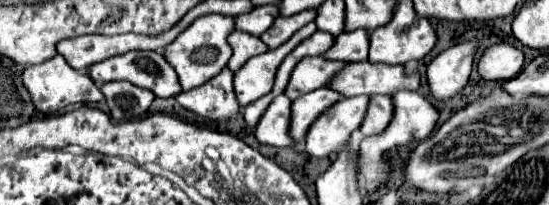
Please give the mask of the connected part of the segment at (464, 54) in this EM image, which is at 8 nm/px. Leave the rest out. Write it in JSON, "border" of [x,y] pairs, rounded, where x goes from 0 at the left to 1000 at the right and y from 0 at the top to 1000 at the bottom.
{"border":[[[843,200],[800,259],[778,317],[778,405],[792,493],[818,493],[851,415],[865,229],[865,200]]]}

